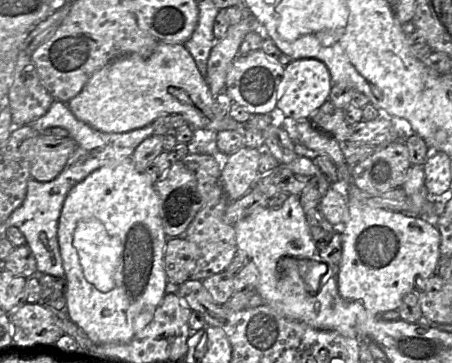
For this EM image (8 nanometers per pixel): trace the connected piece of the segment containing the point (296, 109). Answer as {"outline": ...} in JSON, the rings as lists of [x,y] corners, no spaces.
{"outline":[[[292,59],[284,69],[276,108],[296,121],[308,119],[328,99],[331,86],[329,70],[322,61]]]}

